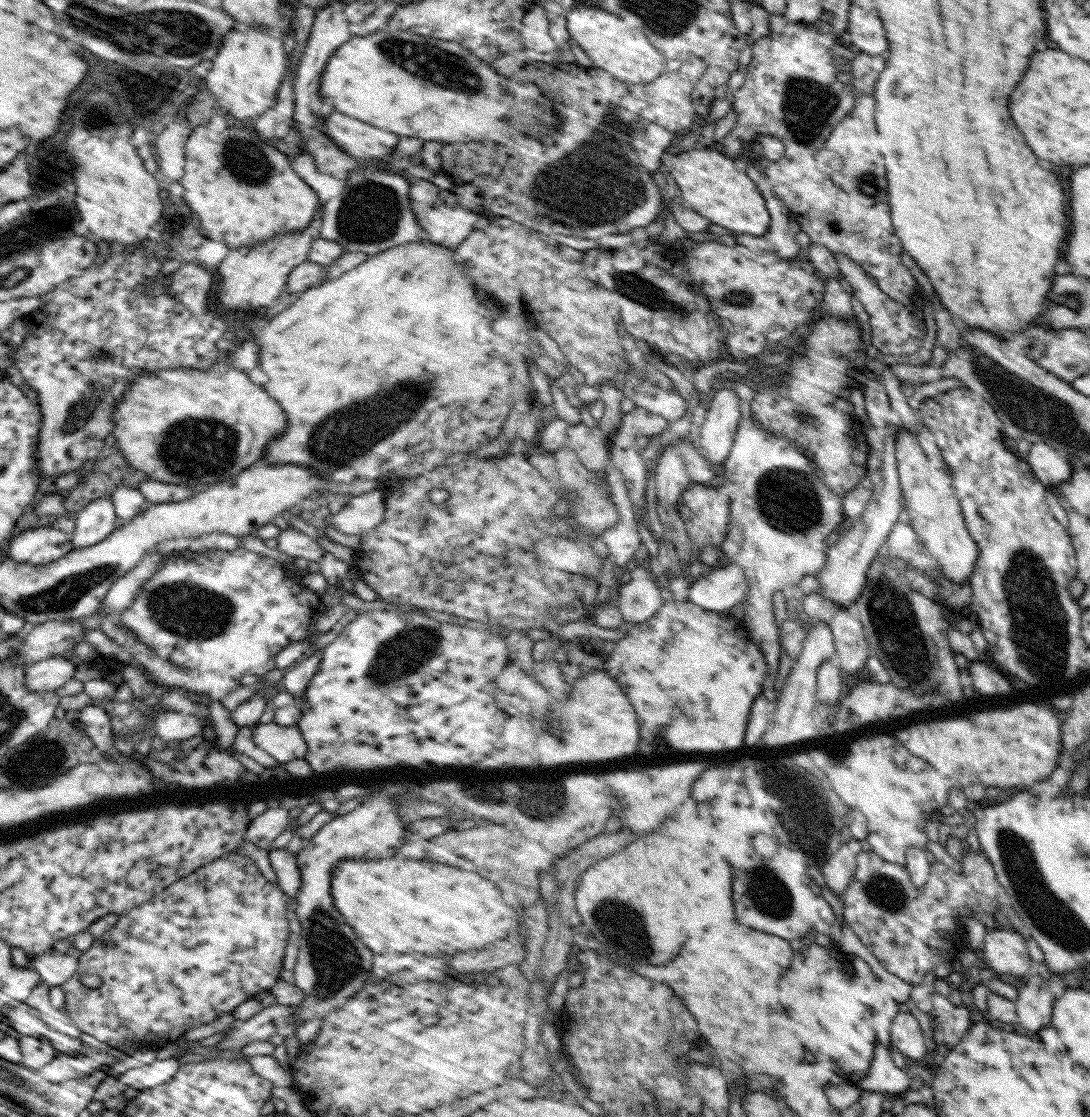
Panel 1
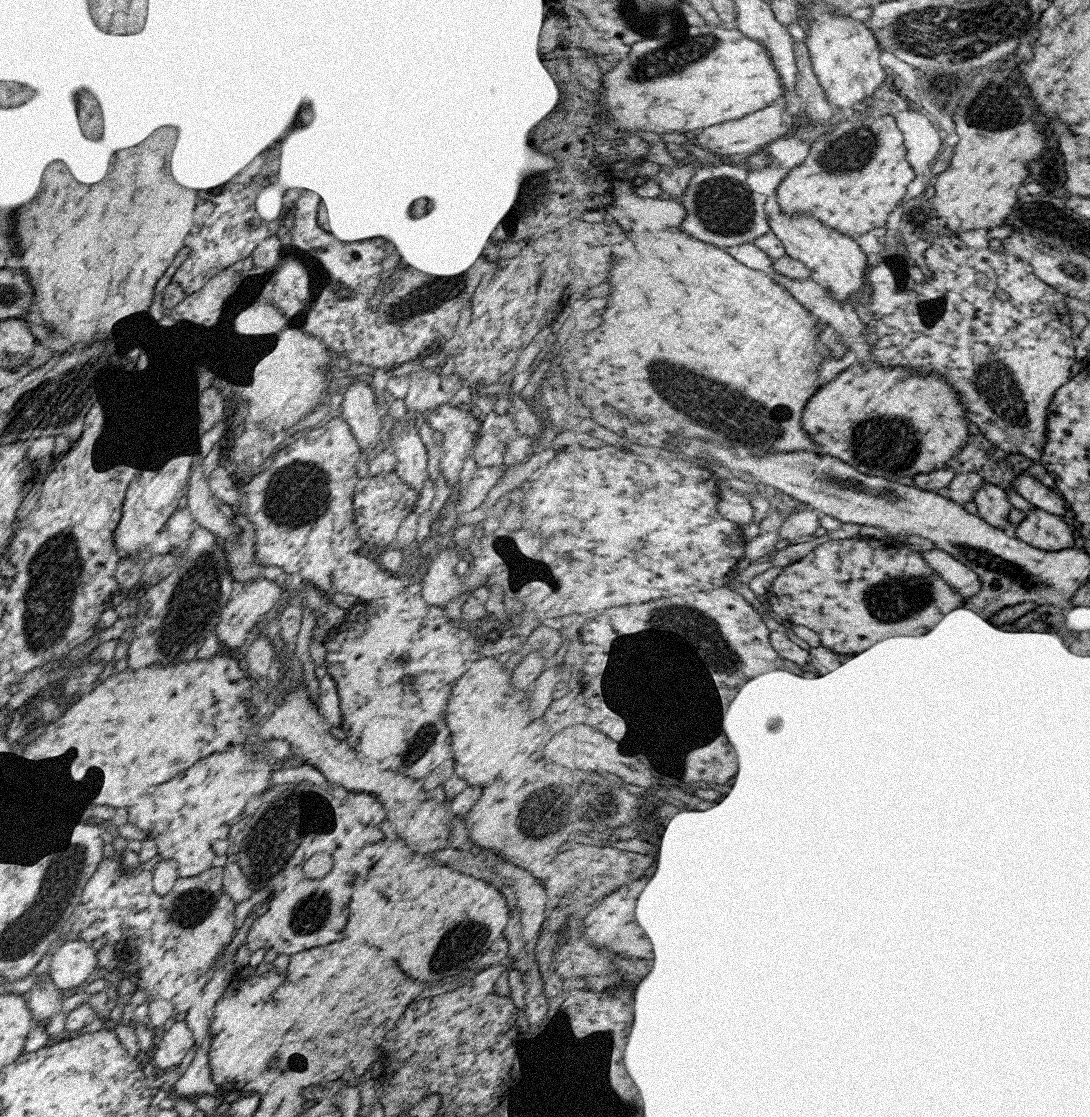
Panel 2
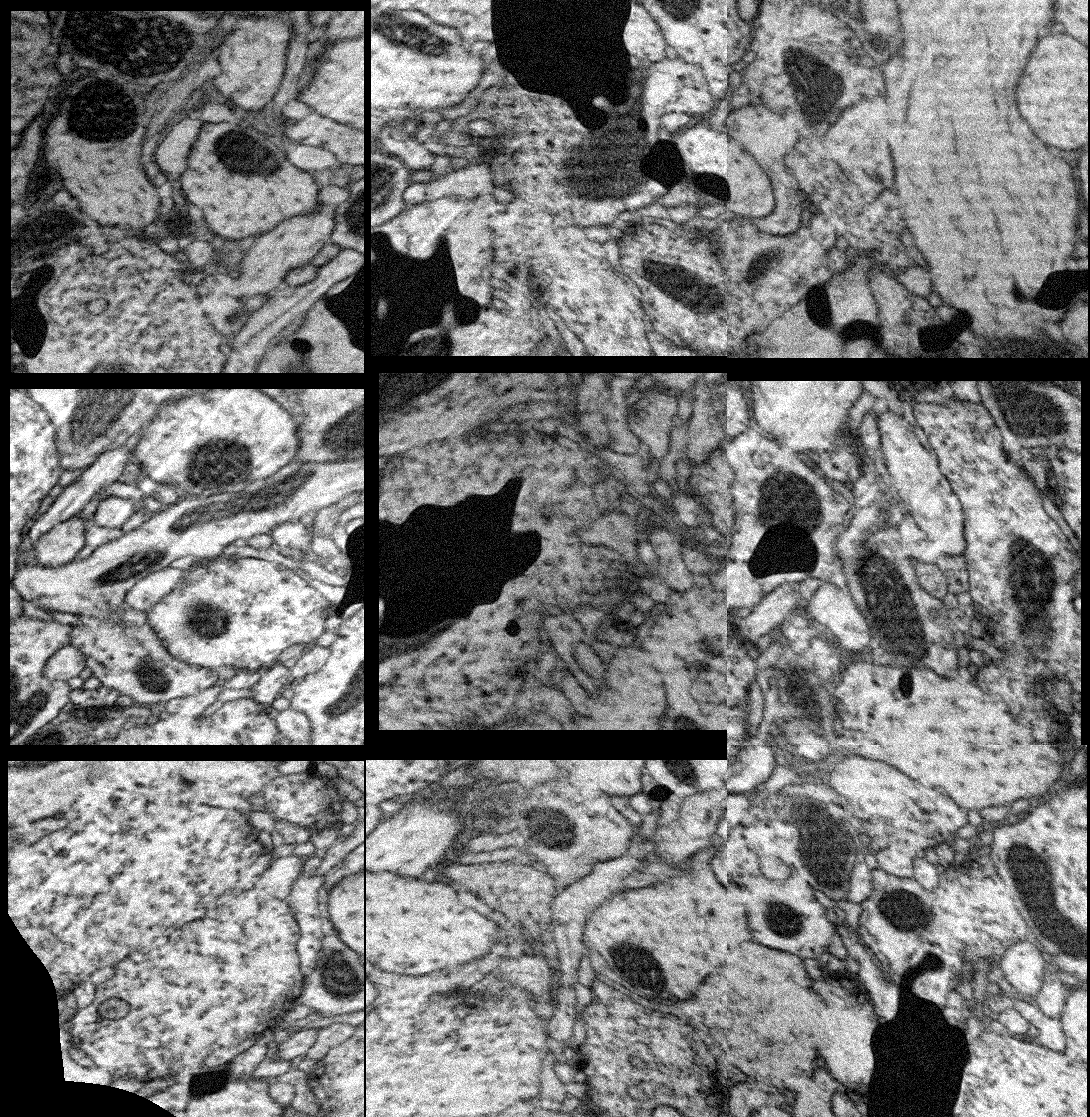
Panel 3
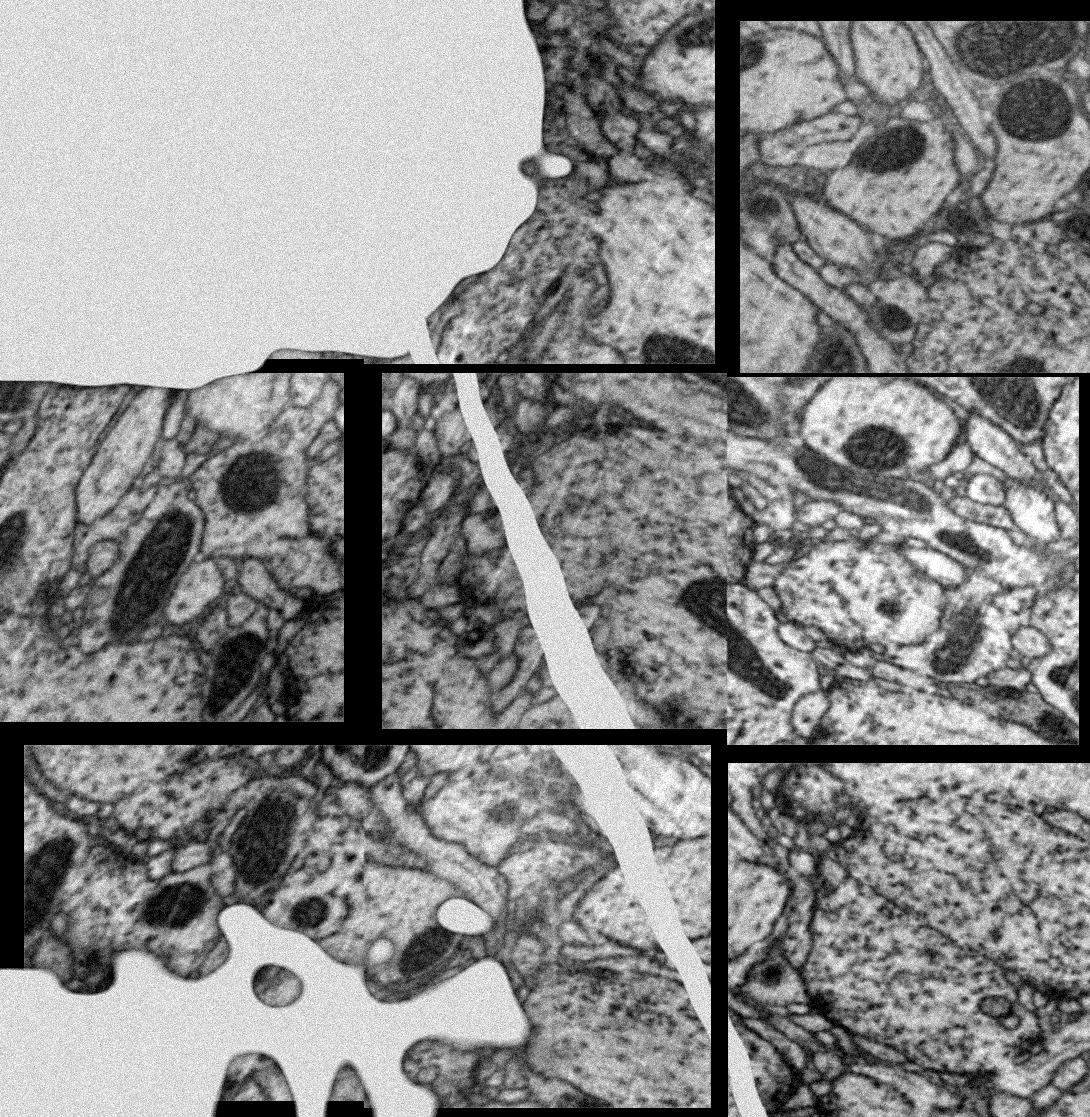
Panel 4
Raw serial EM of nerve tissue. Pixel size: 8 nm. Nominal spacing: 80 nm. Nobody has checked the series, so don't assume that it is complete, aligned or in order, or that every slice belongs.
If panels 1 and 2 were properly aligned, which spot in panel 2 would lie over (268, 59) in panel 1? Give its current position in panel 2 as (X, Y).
(821, 57)

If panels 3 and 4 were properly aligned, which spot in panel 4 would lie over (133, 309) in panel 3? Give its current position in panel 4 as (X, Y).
(998, 311)

